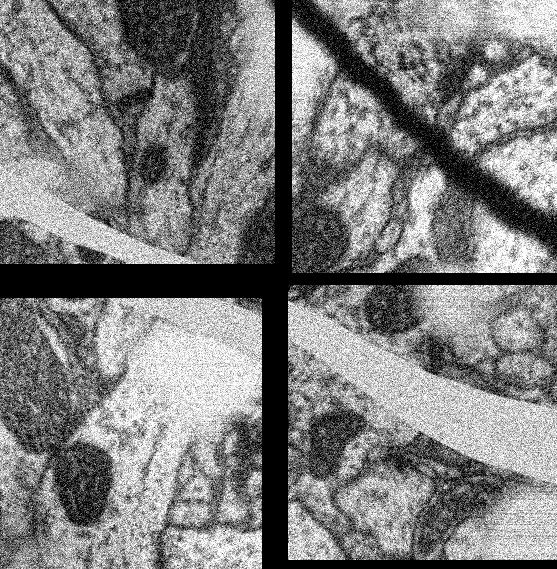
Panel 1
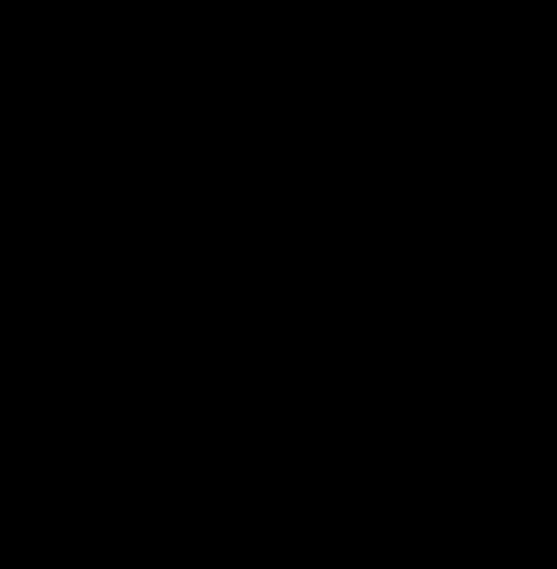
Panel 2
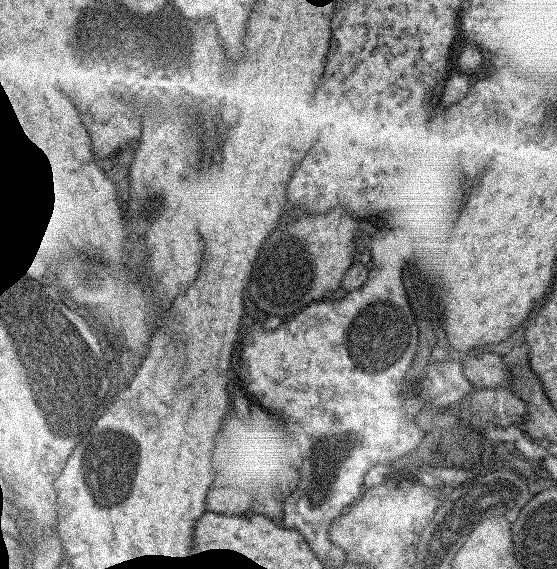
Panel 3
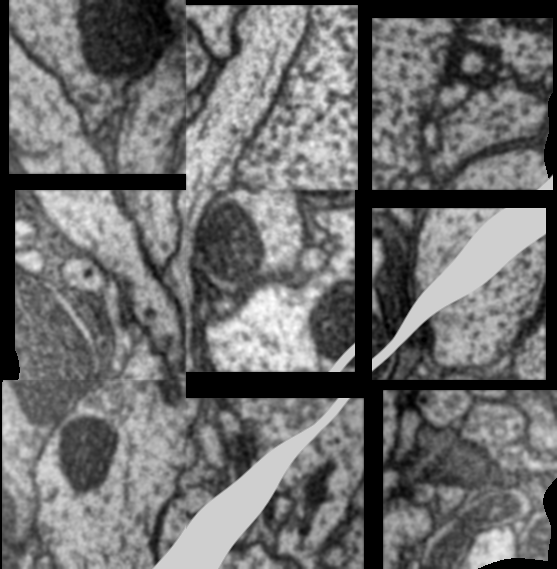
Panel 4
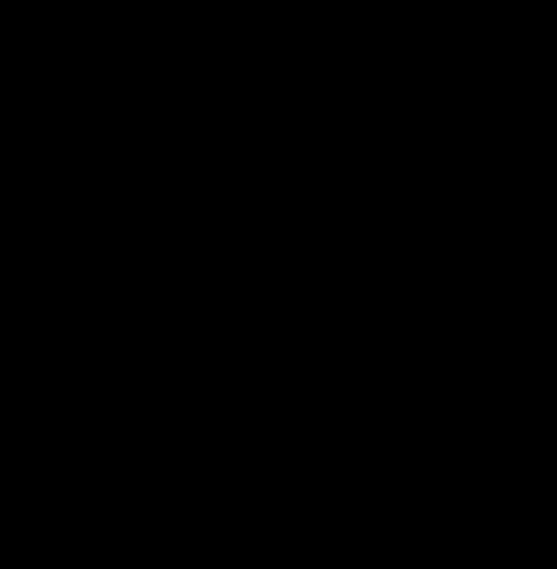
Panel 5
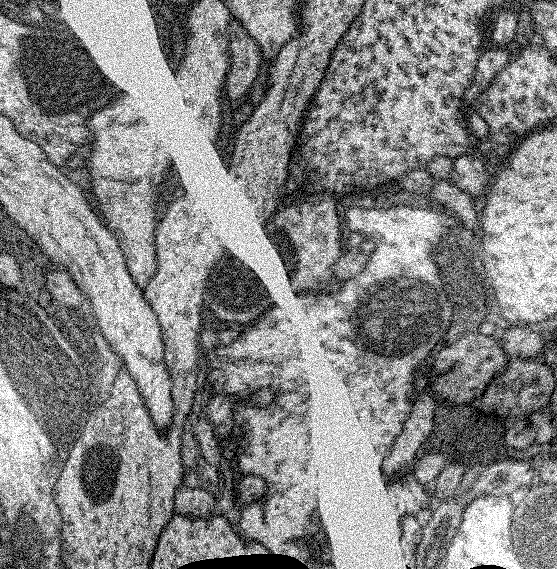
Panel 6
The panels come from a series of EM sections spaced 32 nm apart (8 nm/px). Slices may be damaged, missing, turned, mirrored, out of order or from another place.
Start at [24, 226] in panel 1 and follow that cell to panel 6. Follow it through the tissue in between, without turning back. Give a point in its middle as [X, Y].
[6, 269]

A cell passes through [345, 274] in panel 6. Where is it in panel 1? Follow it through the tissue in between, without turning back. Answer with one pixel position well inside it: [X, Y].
[391, 233]

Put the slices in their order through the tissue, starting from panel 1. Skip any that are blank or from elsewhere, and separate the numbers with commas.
1, 3, 4, 6

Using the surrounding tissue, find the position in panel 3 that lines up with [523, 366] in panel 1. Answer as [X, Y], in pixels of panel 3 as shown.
[498, 403]

